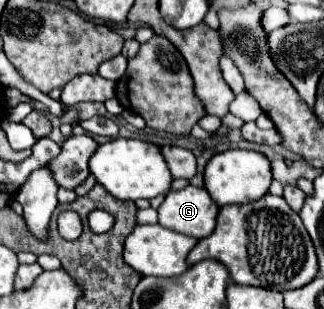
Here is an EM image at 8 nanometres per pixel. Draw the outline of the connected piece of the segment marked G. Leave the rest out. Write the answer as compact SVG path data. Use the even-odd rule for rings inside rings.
M188 185L180 191L170 191L158 207L158 223L166 229L190 235L194 239L208 237L216 227L218 205L202 187Z

